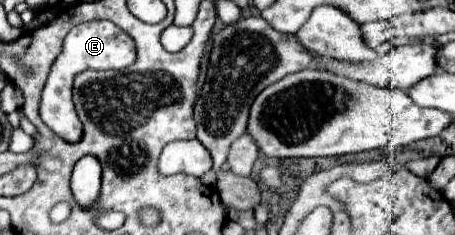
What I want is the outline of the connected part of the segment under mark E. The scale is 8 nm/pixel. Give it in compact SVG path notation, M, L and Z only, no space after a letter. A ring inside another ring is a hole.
M93 20L93 22L83 22L83 24L75 26L67 34L67 38L63 42L63 52L53 62L47 84L43 88L43 94L41 94L41 118L43 118L43 122L53 132L57 132L61 138L65 138L67 142L77 142L83 134L83 126L81 126L81 120L78 118L72 100L73 78L79 72L89 70L89 68L121 70L121 68L127 68L129 64L133 64L135 58L137 58L137 50L135 50L133 38L129 38L129 34L125 34L113 22Z

